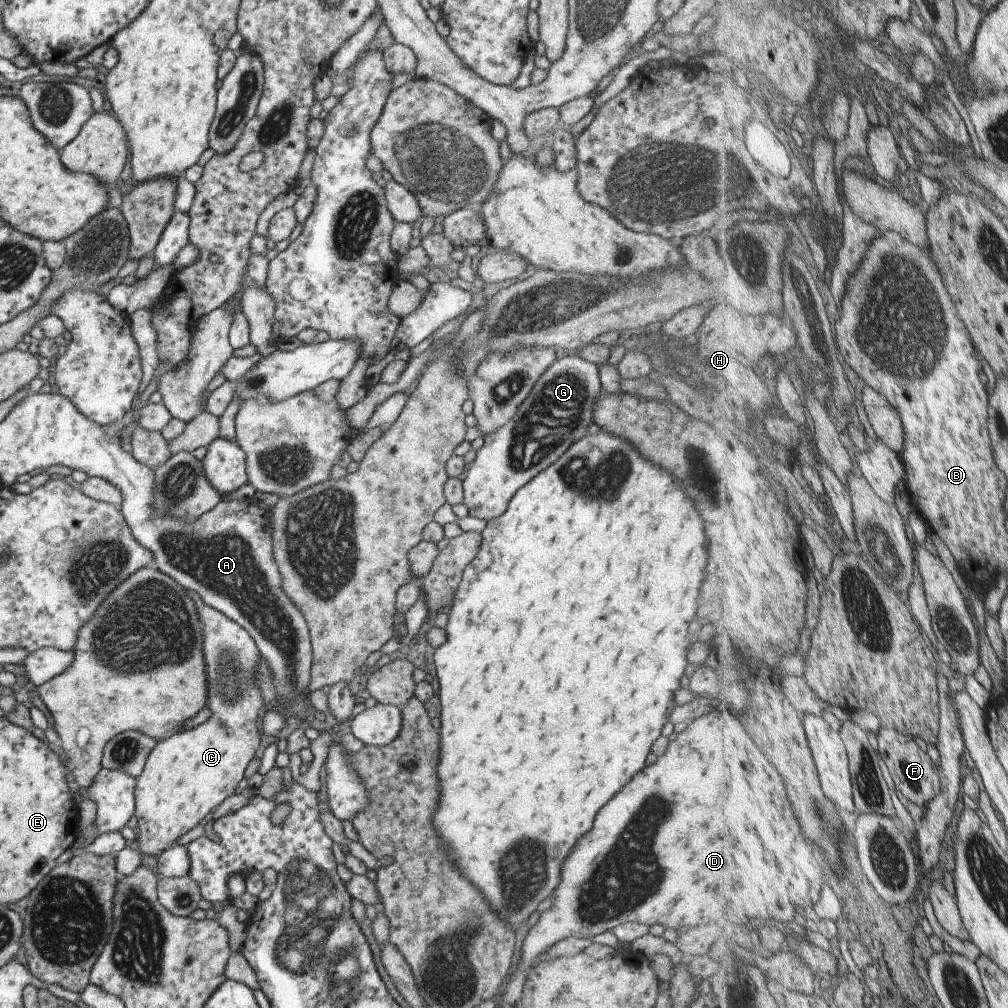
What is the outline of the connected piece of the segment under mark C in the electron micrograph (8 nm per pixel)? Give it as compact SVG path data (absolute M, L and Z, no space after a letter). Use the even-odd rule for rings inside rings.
M185 590L185 592L194 602L201 624L202 654L208 691L205 706L211 710L211 716L201 724L159 740L153 746L153 750L147 754L143 770L134 786L133 812L137 820L136 851L147 856L159 856L165 848L176 845L177 838L193 829L209 812L219 806L222 800L232 794L241 778L248 773L249 764L252 762L261 738L258 723L265 708L257 684L253 686L250 683L253 674L257 674L255 670L259 666L259 651L255 642L241 626L235 624L230 618L225 618L221 612L207 606L195 592L191 590Z

